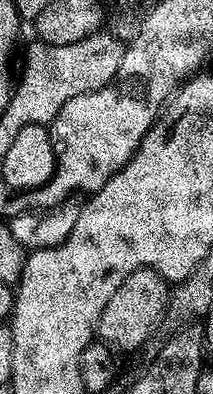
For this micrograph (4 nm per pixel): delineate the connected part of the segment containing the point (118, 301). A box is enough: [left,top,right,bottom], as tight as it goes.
[95,268,169,351]

